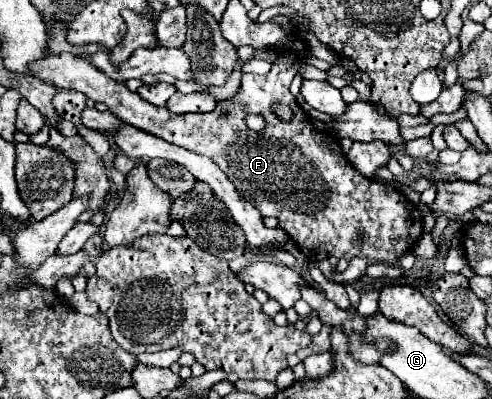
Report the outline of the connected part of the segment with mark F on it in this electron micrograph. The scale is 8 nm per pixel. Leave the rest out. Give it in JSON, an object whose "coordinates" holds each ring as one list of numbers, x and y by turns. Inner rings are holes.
{"coordinates":[[71,53,63,55,49,55,41,61,35,61,29,65,31,71,41,79,47,81,59,89,73,89,79,93,85,93,85,97,105,103,109,111,119,117,121,121,135,125,137,129,143,129,151,135,157,135,173,145,179,145,183,149,189,149,193,153,201,153,215,161,219,169,237,185,237,193,241,197,253,201,253,205,263,213,263,217,277,217,279,227,295,241,295,245,303,251,307,261,317,263,327,257,337,257,337,259,347,259,351,261,353,257,363,257,367,263,389,263,397,265,399,259,411,251,411,247,417,243,417,239,423,235,423,215,421,211,395,187,387,183,379,183,375,179,367,179,353,165,347,161,345,153,341,151,337,139,331,133,323,133,315,129,311,117,297,105,295,97,289,91,289,85,293,77,299,71,299,57,293,57,293,53,281,53,279,59,273,63,273,69,267,75,253,75,253,73,243,73,241,77,241,87,239,91,225,101,219,101,215,111,211,113,169,113,167,107,155,107,147,101,143,101,137,93,131,93,123,81,113,81,105,73,97,71,89,61,79,59],[271,103,287,103,295,119,291,123,283,123,275,119,271,113],[245,109,249,113,257,113,265,117,265,127,263,131,251,131,245,125]]}

